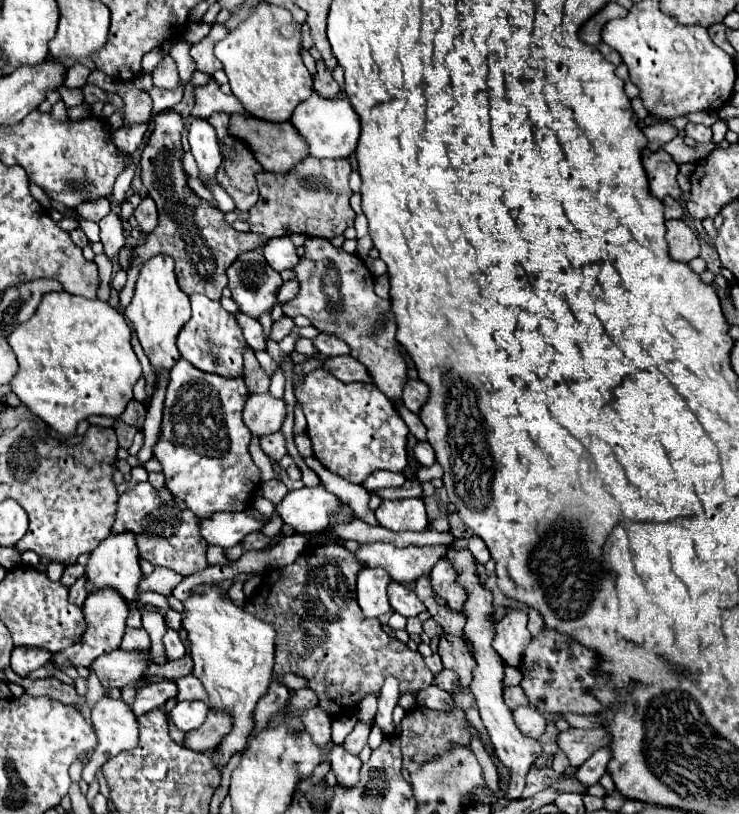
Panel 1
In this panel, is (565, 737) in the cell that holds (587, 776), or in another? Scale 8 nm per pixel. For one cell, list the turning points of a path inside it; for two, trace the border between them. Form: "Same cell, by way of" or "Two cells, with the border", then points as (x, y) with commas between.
Two cells, with the border (573, 771), (575, 769), (578, 769), (588, 758), (591, 758), (592, 754), (595, 754), (598, 750), (604, 749), (605, 747), (609, 747)

